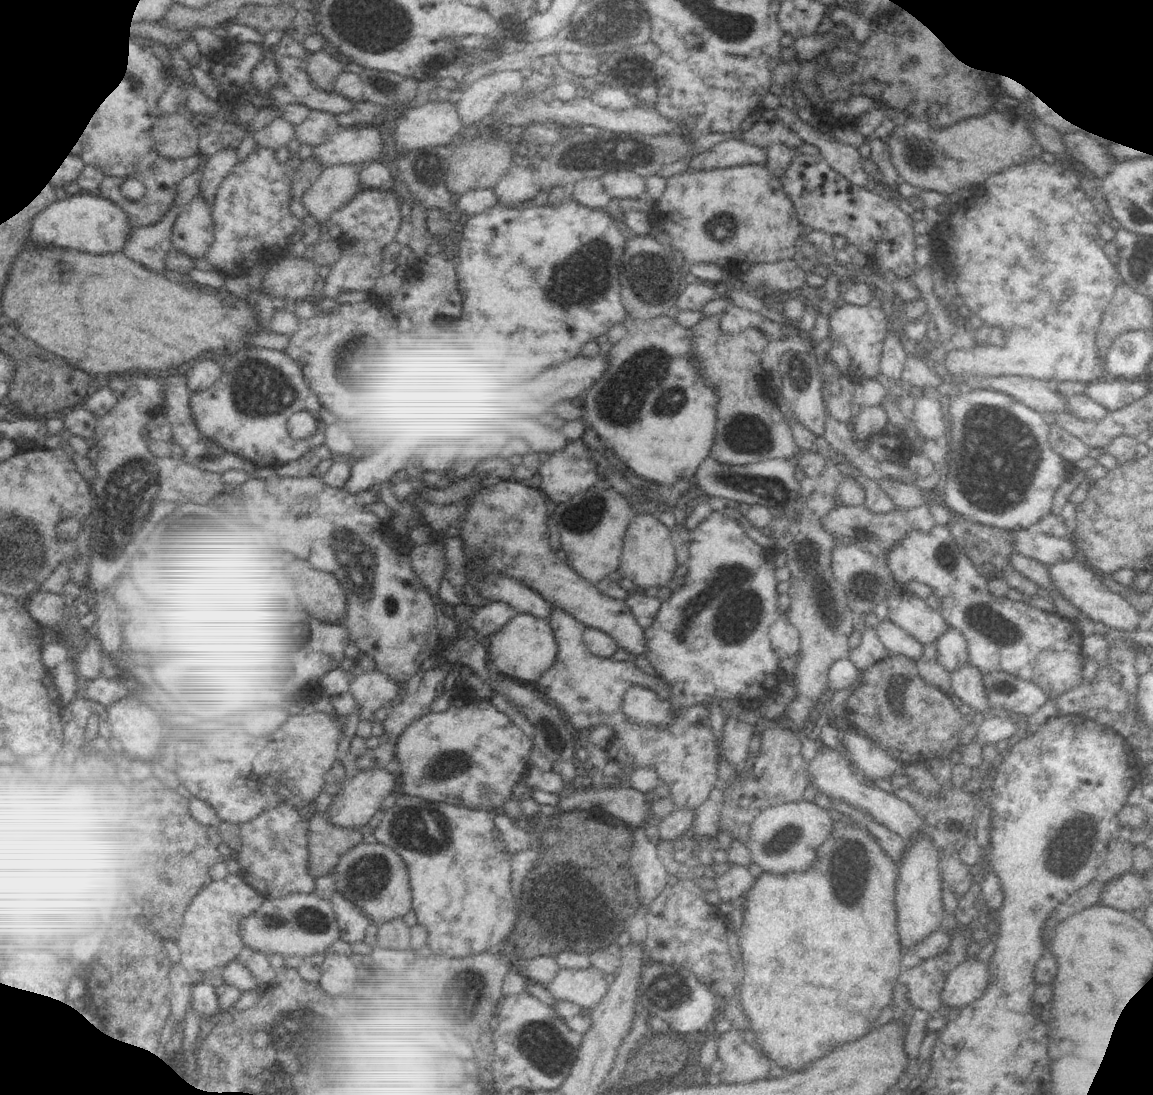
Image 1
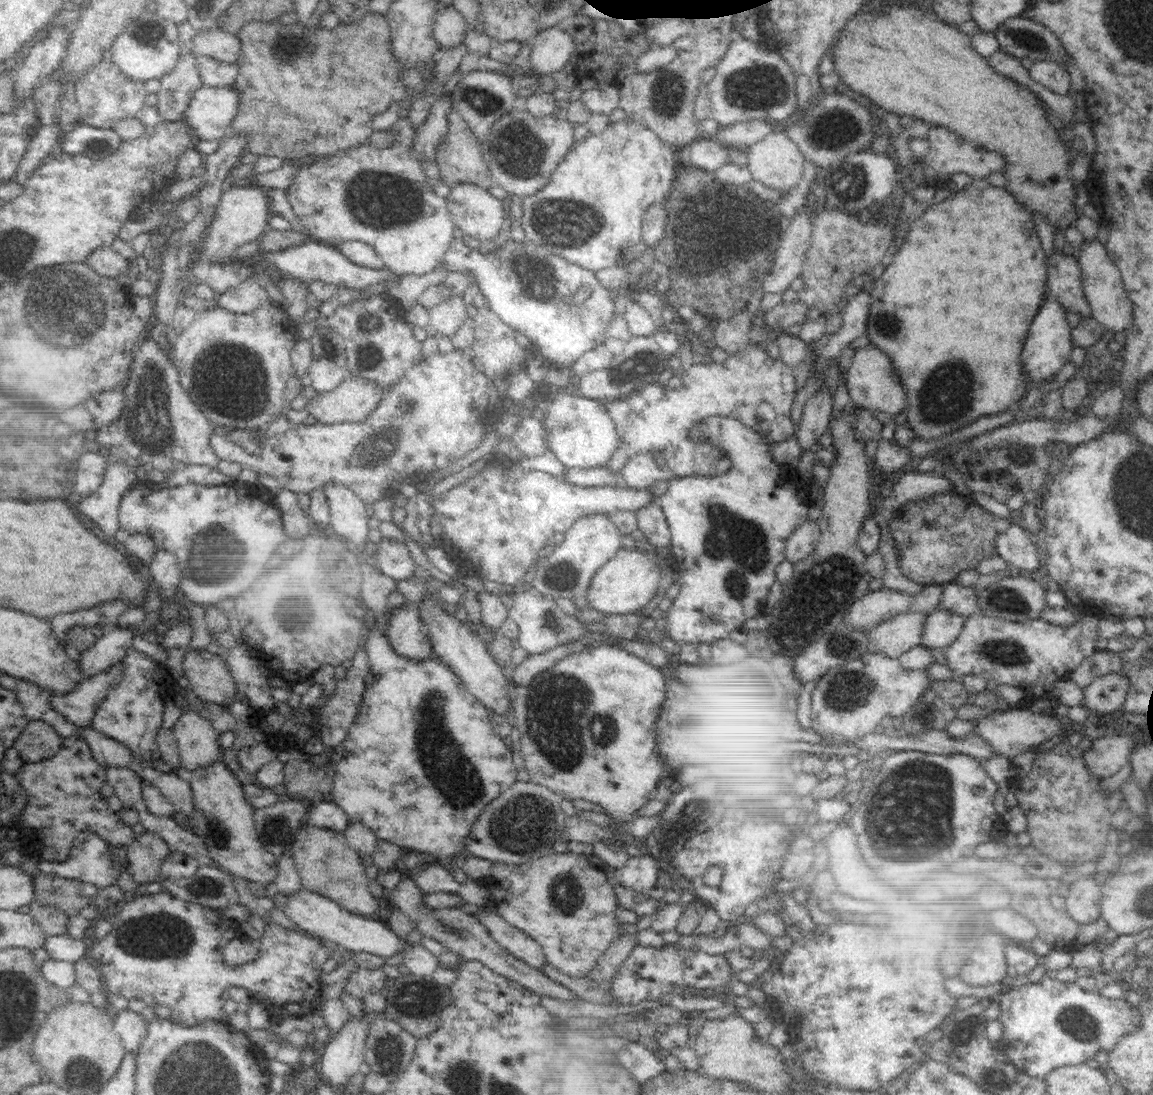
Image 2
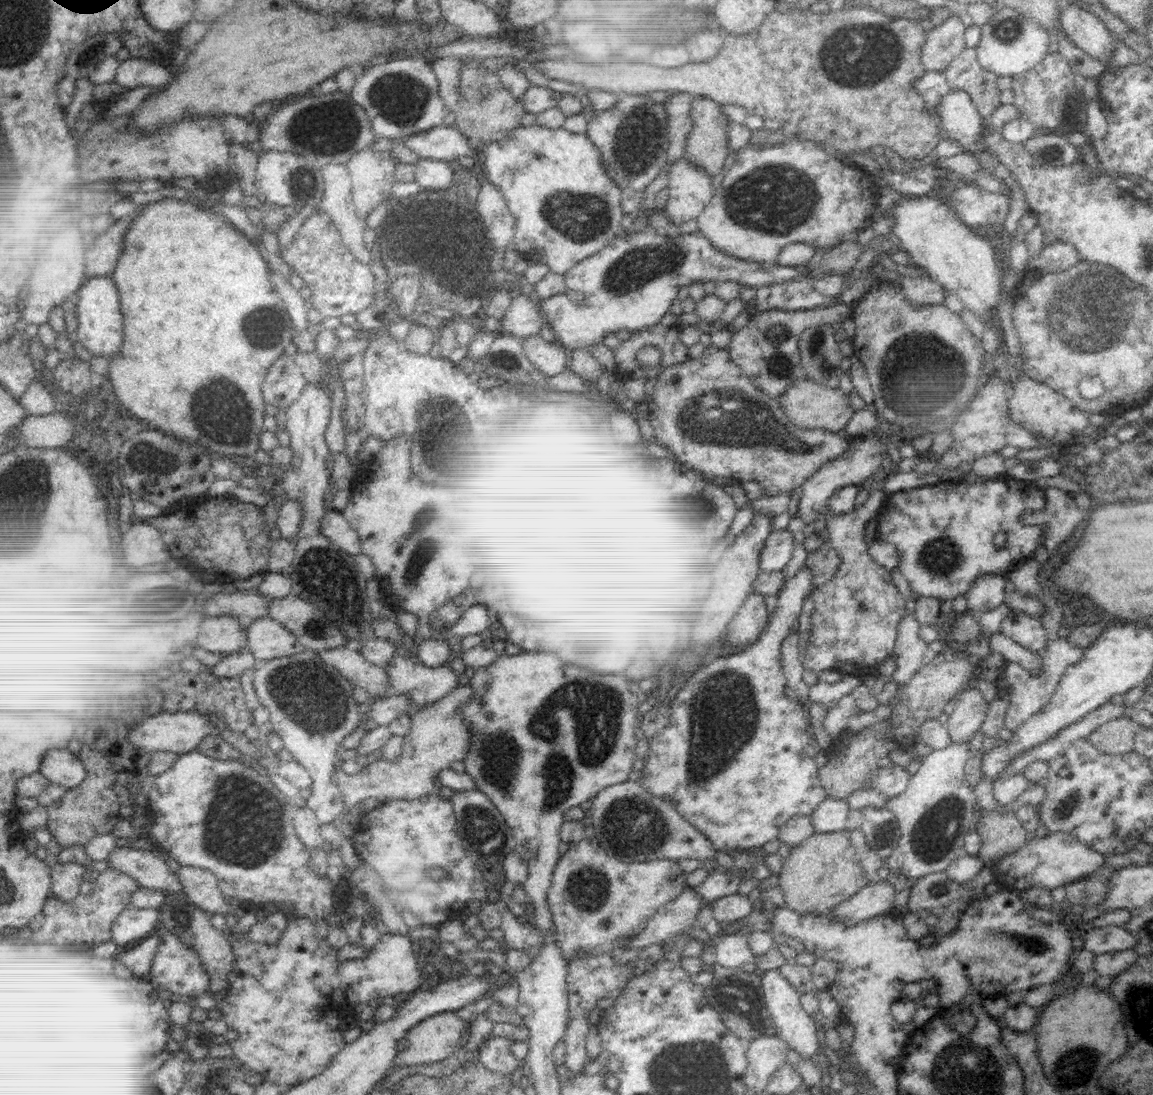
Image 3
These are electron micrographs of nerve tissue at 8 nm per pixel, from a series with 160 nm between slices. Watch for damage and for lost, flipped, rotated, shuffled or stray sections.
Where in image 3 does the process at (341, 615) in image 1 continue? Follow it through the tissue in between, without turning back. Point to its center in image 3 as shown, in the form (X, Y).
(810, 405)

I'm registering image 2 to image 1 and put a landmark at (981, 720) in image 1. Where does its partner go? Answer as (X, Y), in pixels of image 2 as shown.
(1015, 564)

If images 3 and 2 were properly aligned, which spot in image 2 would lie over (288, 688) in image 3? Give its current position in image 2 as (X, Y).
(864, 688)

